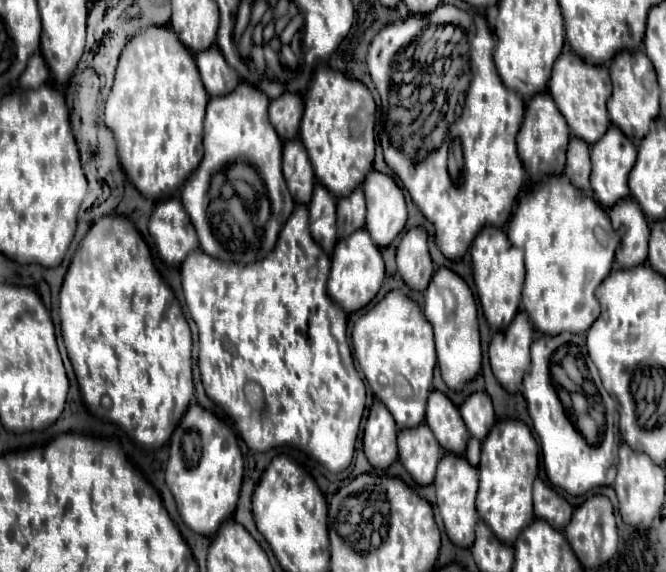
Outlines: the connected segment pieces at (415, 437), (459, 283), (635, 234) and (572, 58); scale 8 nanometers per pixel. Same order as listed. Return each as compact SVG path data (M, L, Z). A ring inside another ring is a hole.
M427 424L419 430L399 430L399 458L409 470L417 484L431 484L435 478L435 468L443 450L435 442L435 434L427 430Z
M437 268L433 274L429 288L425 290L425 316L433 324L435 330L435 346L437 346L437 364L441 368L441 376L445 384L453 390L461 390L467 380L473 380L481 370L481 346L479 346L479 324L477 324L477 306L471 288L465 280L455 274L451 268ZM449 290L455 296L455 310L447 312L441 302L443 292Z
M621 198L611 210L609 218L615 228L623 226L625 234L615 252L615 262L619 268L633 268L647 260L647 240L649 240L649 222L643 210L635 206L635 198Z
M565 50L555 60L555 70L553 70L551 82L549 82L549 92L551 92L557 108L565 116L571 136L581 138L587 144L595 144L605 134L607 126L611 124L607 106L605 106L607 98L611 96L611 78L609 78L607 68L591 66L591 64L583 62L583 58L579 58L575 52Z

